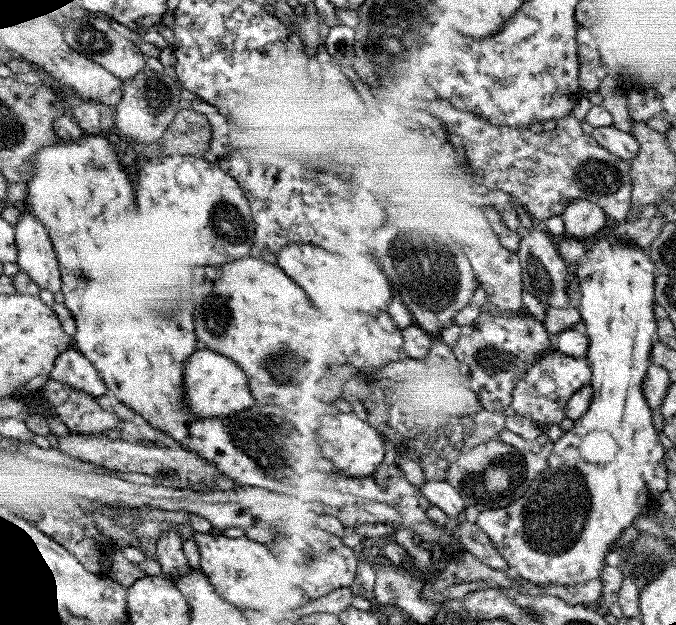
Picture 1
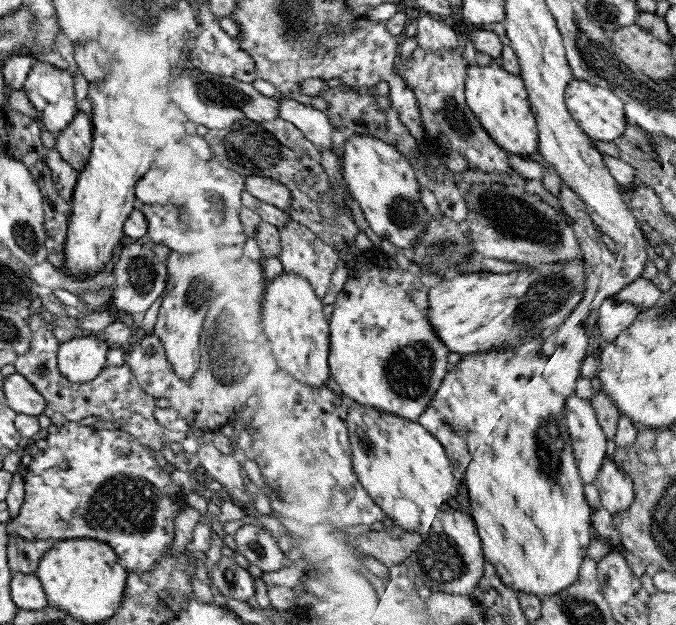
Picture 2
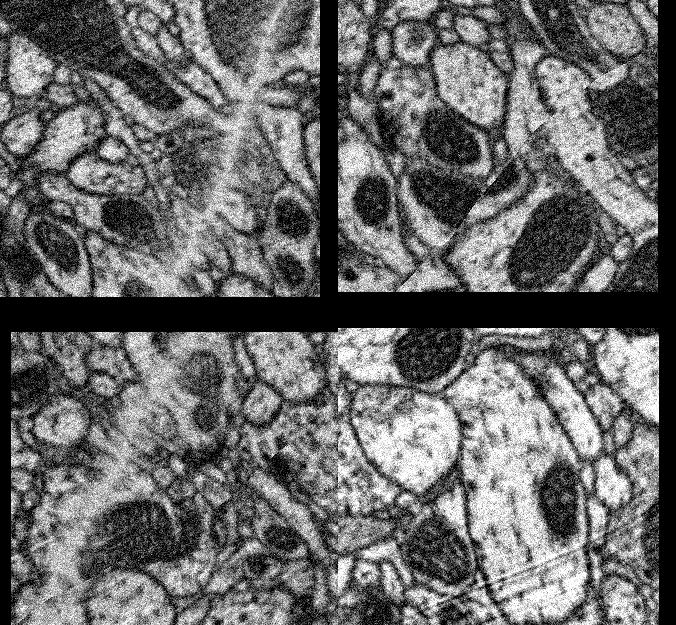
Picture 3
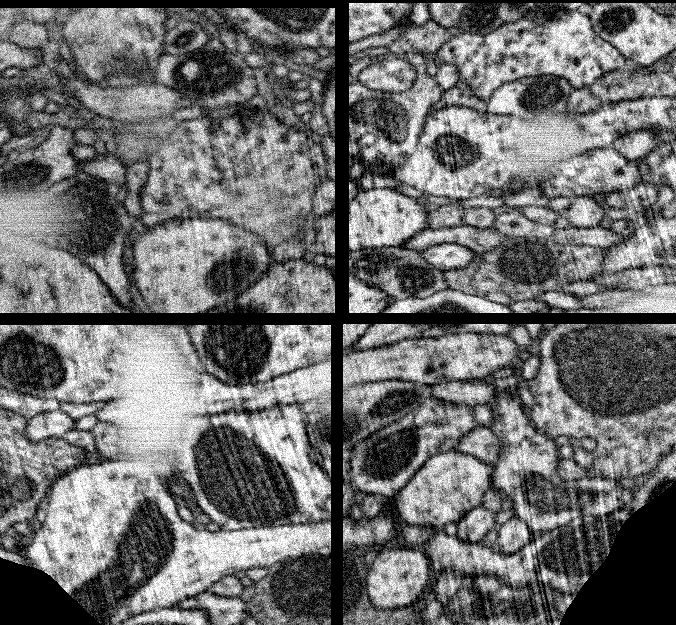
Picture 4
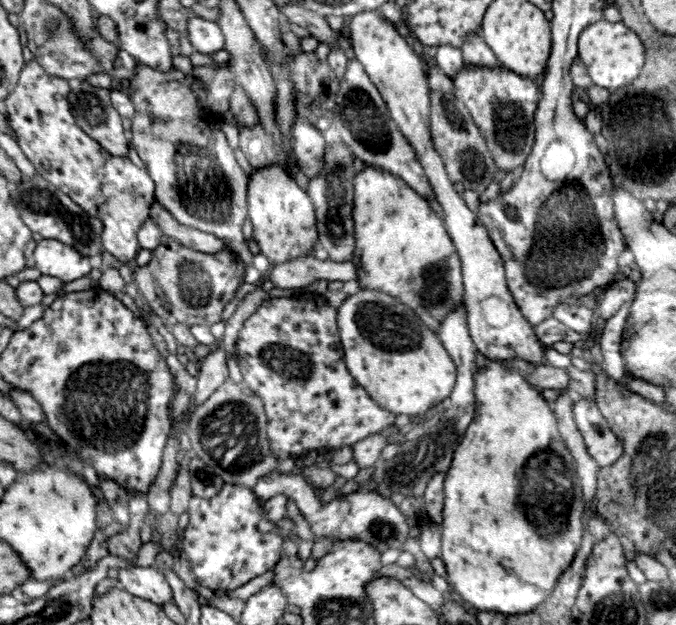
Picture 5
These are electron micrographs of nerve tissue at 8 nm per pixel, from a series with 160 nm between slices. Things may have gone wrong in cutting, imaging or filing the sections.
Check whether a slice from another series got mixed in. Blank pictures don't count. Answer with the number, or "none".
none

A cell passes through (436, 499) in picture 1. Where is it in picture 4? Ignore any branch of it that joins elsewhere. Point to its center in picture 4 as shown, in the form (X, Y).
(447, 308)

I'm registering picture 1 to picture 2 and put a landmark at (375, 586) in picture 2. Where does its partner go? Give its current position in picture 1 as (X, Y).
(207, 97)

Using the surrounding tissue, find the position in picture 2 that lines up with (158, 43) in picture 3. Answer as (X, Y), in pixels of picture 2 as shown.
(195, 26)

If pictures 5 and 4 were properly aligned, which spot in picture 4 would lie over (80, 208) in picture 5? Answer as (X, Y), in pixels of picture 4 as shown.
(488, 30)

